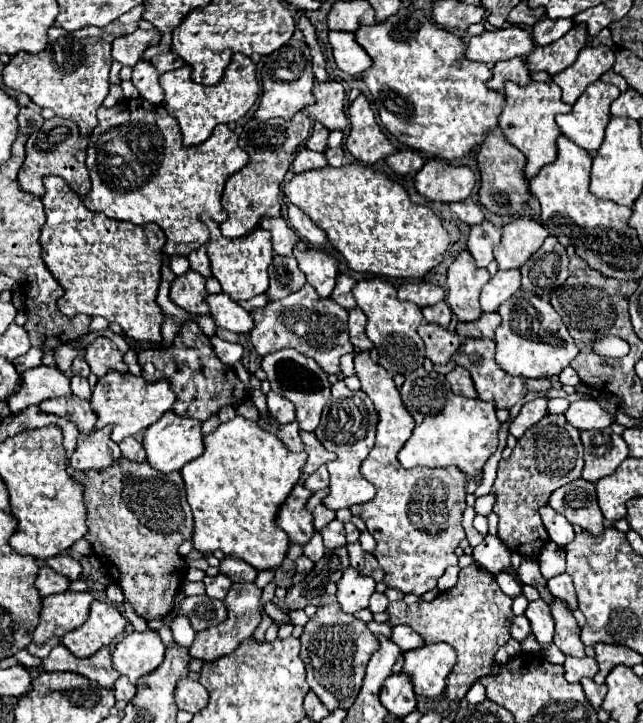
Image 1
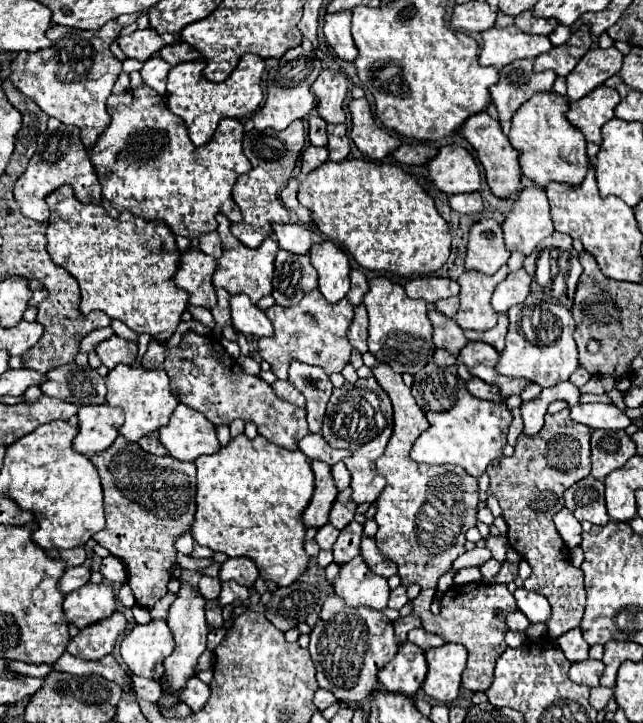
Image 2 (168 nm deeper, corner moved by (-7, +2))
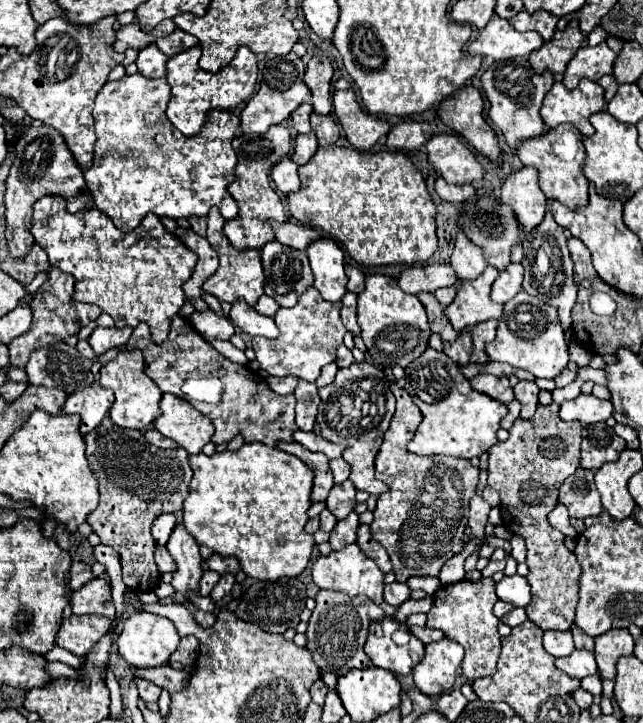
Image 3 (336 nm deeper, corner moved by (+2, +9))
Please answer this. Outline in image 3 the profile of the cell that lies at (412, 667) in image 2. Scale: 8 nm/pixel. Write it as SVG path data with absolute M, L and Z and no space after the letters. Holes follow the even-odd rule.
M382 619L382 633L376 633L376 623L370 625L370 633L366 639L366 655L372 659L376 667L388 669L394 675L408 675L416 663L424 657L424 643L416 637L410 637L406 645L396 645L392 641L392 633L402 629L402 623L394 619Z

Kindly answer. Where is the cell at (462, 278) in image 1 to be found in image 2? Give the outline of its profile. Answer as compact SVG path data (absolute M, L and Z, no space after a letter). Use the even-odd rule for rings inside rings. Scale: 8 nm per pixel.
M503 266L491 276L477 270L467 270L459 276L457 282L461 286L461 306L455 314L455 320L461 328L489 330L497 324L497 312L491 308L491 294L507 274L509 268Z

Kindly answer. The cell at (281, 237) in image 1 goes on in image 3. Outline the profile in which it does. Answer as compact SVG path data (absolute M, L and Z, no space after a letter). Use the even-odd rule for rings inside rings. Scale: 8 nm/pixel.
M290 221L286 223L272 223L272 229L276 233L276 241L282 245L288 245L292 249L308 249L308 245L316 239L320 239L320 233L312 227L294 225Z

